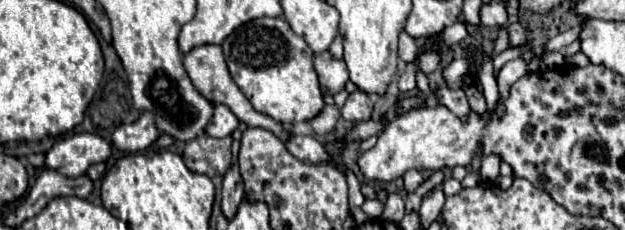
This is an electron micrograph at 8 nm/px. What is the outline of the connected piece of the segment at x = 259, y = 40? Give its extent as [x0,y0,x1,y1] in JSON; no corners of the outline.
[223,16,325,126]

